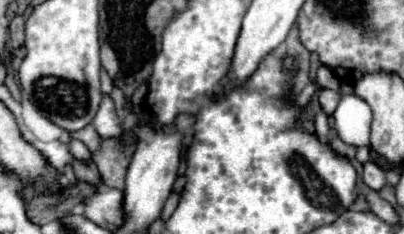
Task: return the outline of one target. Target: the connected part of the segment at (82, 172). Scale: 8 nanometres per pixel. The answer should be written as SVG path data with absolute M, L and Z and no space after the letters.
M74 160L72 168L74 168L74 174L76 174L78 180L82 180L82 182L94 186L94 188L102 188L102 176L100 176L100 172L98 172L98 168L92 160L90 162Z

